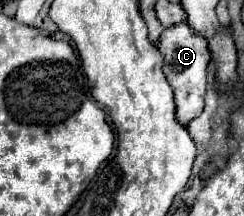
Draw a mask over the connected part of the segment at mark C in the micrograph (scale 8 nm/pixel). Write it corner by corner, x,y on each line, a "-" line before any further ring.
181,22
177,26
167,28
159,38
161,54
165,56
165,76
175,92
175,104
177,104
177,120
187,126
193,118
197,118
205,108
205,92
207,92
207,44
193,34
187,22

